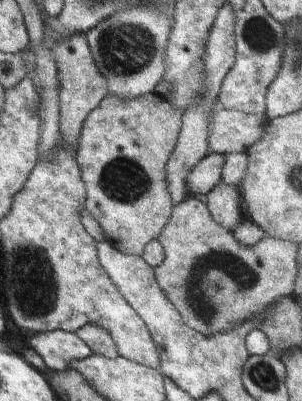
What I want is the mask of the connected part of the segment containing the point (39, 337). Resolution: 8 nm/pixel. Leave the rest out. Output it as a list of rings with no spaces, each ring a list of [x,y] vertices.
[[[55,330],[31,334],[27,345],[44,359],[49,370],[60,372],[73,360],[84,360],[94,353],[76,332]]]

